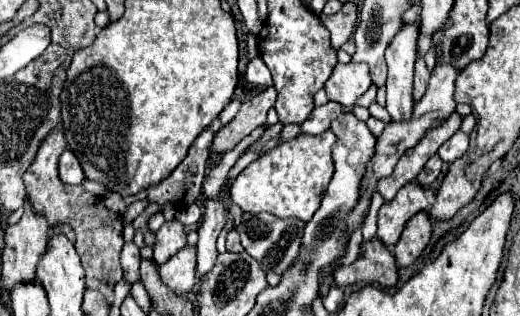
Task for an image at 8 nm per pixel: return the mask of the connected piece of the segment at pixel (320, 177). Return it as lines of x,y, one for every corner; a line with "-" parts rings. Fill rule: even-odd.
331,130
319,136
299,134
297,138
279,144
277,148
265,152
259,160
251,162
231,184
231,200
251,214
269,212
277,218
295,216
303,222
309,222
317,212
323,192
333,176
331,146
335,144
335,134

